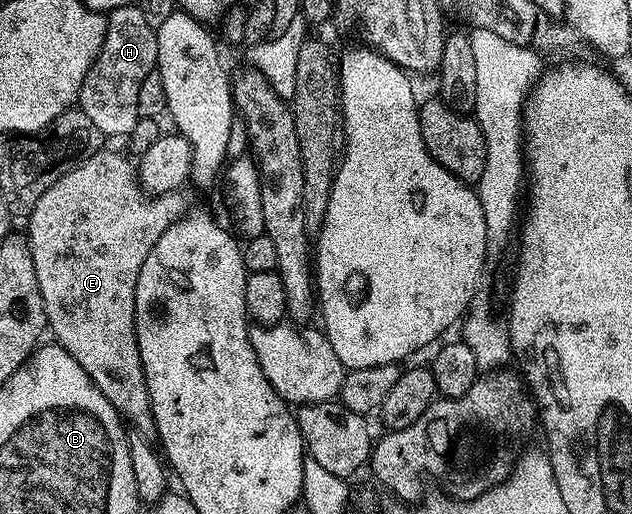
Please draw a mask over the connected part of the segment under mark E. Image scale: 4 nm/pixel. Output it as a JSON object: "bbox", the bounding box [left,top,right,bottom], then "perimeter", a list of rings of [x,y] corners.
{"bbox":[28,147,187,434],"perimeter":[[[104,147],[92,159],[65,173],[29,210],[28,240],[32,263],[36,263],[36,283],[40,283],[40,299],[44,299],[44,315],[53,340],[66,348],[84,367],[96,387],[116,407],[123,422],[135,434],[155,432],[152,399],[148,399],[148,383],[140,363],[140,347],[136,339],[136,279],[140,267],[148,259],[148,251],[156,247],[156,239],[187,212],[185,192],[148,195],[140,184],[139,174],[130,166],[125,152],[113,153]]]}

